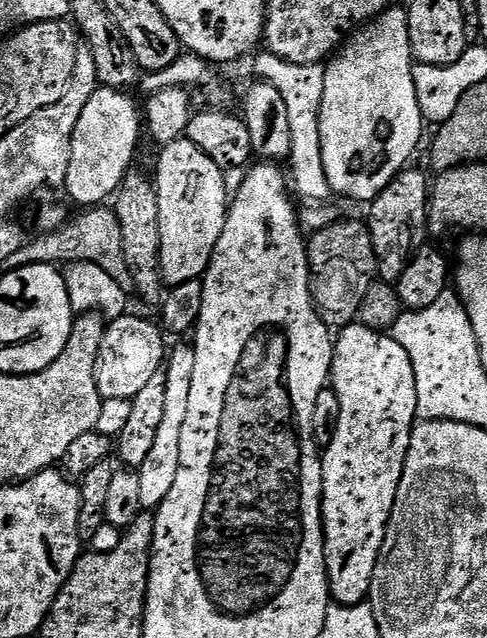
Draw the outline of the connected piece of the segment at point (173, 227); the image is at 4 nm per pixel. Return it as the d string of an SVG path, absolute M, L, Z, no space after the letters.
M181 136L163 145L156 160L154 183L158 200L160 248L159 256L163 275L180 274L180 282L199 279L208 269L209 260L225 227L225 216L230 205L230 190L226 188L225 171L215 164L211 155L192 140Z

